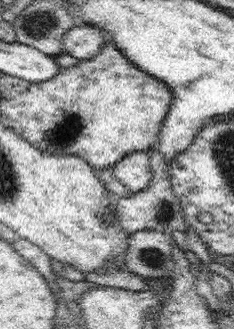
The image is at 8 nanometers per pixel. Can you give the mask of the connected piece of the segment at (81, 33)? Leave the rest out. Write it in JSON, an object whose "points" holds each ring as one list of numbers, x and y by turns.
{"points":[[82,24,70,28,62,40,64,53,78,60,92,60,94,56,98,56,98,52,106,42,112,42,110,34,102,34,96,28,82,26]]}

